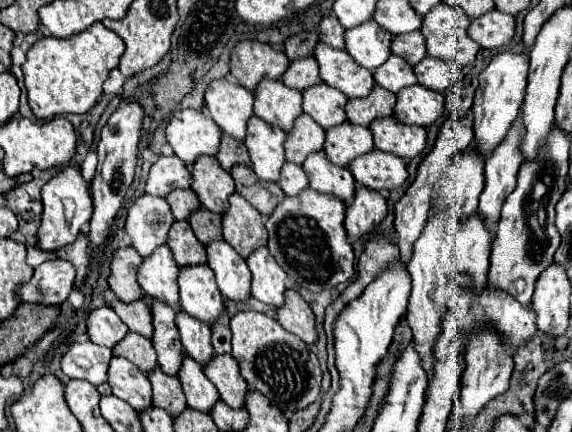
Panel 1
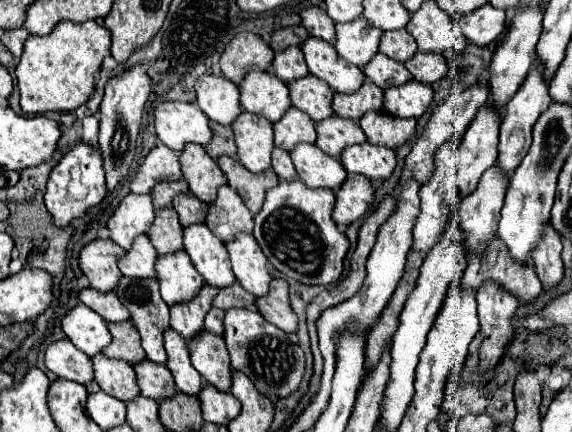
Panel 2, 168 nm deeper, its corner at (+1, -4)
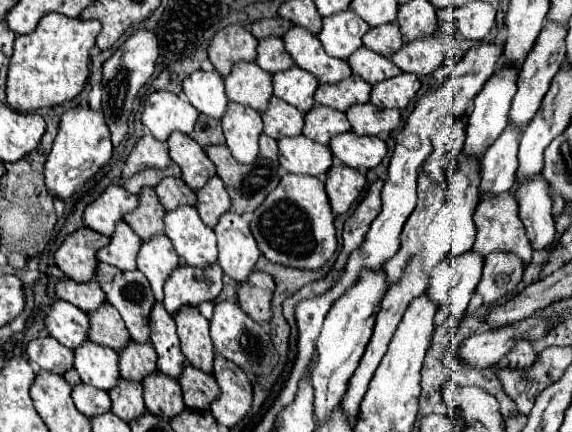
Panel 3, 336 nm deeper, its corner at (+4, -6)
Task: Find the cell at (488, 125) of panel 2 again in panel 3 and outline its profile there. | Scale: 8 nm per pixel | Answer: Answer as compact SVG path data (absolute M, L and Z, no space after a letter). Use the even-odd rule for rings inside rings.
M503 66L485 82L483 90L475 96L475 106L469 118L469 126L467 126L467 140L465 140L465 148L463 154L465 156L481 156L495 140L497 136L503 132L503 128L507 126L507 114L511 108L511 100L515 96L515 80L519 76L517 66Z

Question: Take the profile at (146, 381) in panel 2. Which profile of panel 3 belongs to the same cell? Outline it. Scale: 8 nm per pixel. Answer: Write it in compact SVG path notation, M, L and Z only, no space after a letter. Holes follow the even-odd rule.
M129 340L125 348L117 352L117 356L119 356L119 374L123 378L141 382L147 374L157 370L155 350L149 342L139 344L135 340Z

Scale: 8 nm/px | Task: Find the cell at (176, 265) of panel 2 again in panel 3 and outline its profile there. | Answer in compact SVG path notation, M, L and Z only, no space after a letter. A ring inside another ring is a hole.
M159 234L141 242L141 248L137 254L137 270L145 274L145 278L151 284L153 296L157 300L163 300L165 278L177 266L179 266L179 256L175 254L175 248L171 246L167 236Z

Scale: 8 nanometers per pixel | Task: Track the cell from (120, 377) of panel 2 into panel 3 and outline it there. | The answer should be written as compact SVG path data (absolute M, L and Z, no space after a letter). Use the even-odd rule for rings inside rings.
M87 340L83 346L79 346L79 350L73 350L73 354L75 354L73 366L79 372L81 382L101 390L111 390L117 384L119 366L115 350Z

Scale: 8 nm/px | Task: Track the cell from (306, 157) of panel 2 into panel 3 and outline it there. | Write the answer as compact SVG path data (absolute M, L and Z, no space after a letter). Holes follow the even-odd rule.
M303 134L279 138L277 144L279 144L279 162L289 172L311 174L323 180L333 164L331 148L313 142Z

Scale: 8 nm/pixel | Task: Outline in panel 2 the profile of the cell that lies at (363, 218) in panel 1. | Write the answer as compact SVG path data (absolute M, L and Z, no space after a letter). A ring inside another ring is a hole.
M348 176L336 192L336 208L332 218L338 226L348 226L362 218L374 204L374 188L364 176Z

